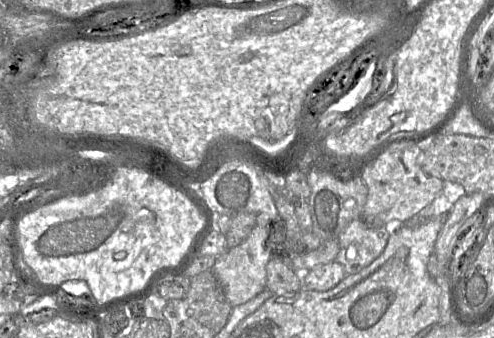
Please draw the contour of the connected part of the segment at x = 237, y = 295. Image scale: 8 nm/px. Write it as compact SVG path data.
M256 224L243 242L215 258L212 271L232 307L248 302L266 288L266 265L273 257L267 246L268 232L269 225Z

